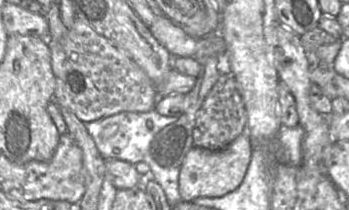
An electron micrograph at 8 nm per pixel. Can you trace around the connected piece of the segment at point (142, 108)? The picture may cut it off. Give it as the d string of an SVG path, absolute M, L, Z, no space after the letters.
M75 18L72 27L58 41L47 40L51 52L52 71L56 81L53 99L59 107L73 112L81 121L91 122L121 112L148 112L154 109L157 95L154 83L128 55L119 51L89 24Z

